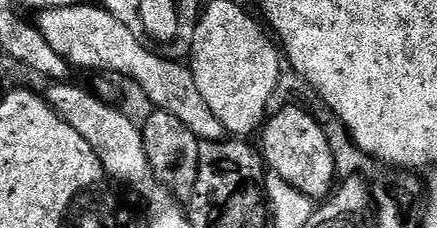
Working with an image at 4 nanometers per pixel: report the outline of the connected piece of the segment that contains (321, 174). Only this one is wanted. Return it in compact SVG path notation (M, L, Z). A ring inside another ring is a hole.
M300 105L287 107L266 120L259 133L259 149L272 176L283 179L283 183L295 187L295 191L321 203L334 192L339 181L339 170L336 167L335 155L331 151L326 126L322 122L320 125L317 119Z

